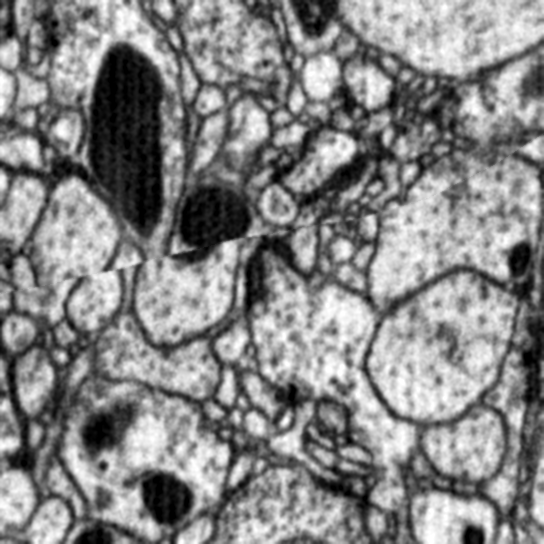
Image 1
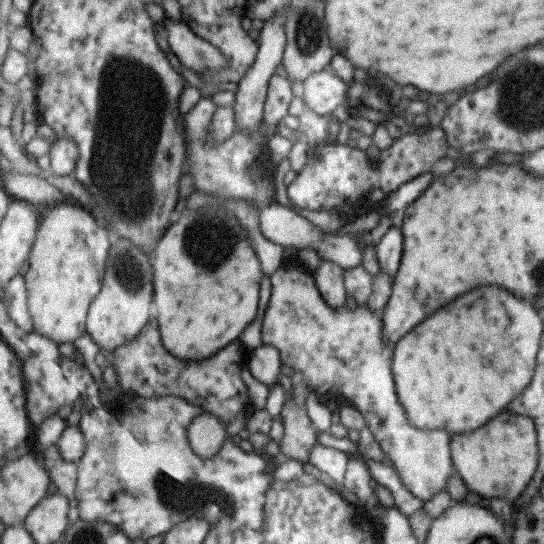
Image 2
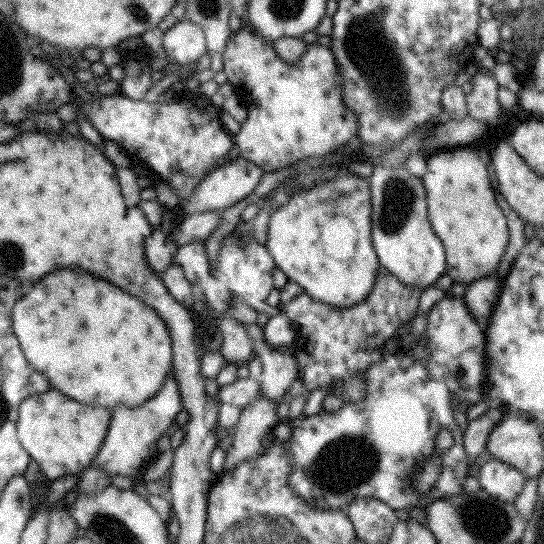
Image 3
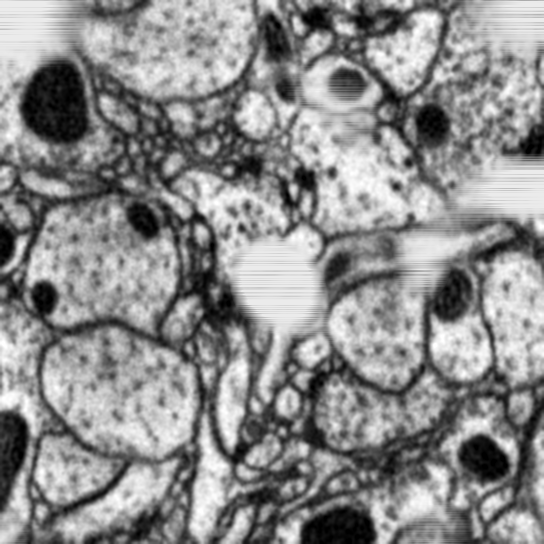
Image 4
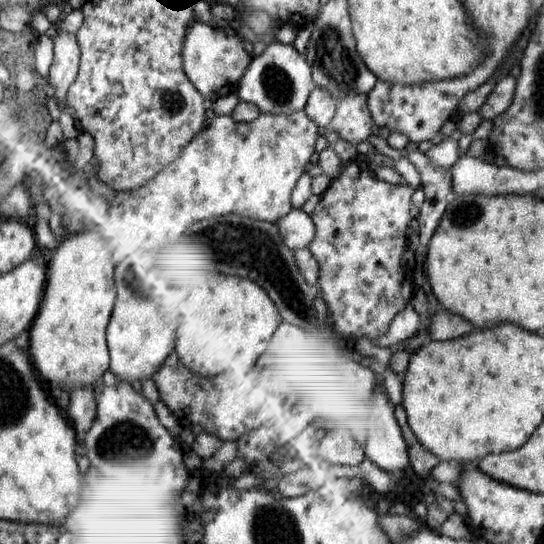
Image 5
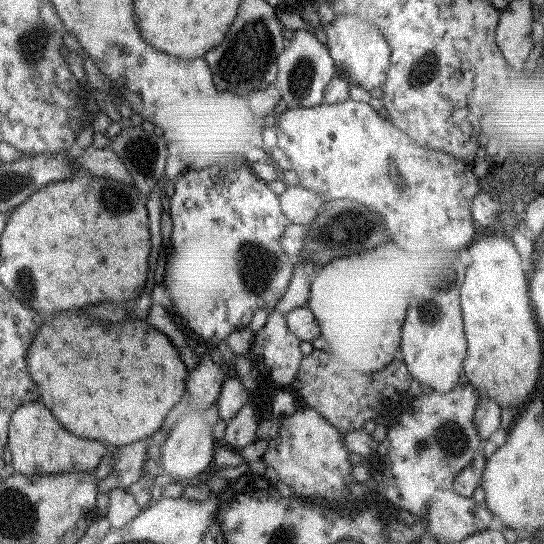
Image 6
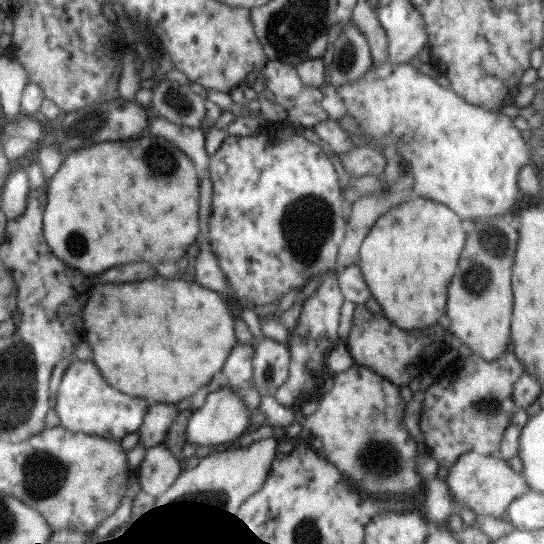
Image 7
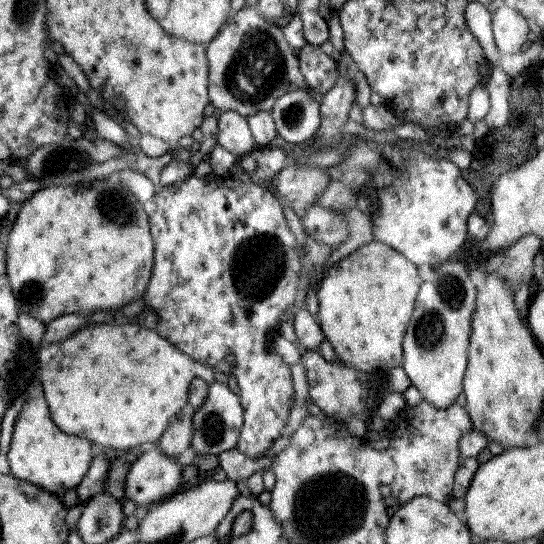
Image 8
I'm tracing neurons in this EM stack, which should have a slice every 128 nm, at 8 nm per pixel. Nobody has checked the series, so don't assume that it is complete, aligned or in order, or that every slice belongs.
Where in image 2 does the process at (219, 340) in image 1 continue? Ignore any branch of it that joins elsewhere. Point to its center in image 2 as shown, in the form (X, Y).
(262, 363)

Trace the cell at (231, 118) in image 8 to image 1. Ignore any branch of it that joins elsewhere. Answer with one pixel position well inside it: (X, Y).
(320, 76)

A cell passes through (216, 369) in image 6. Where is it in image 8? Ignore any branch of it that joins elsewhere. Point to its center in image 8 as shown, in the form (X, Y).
(178, 438)

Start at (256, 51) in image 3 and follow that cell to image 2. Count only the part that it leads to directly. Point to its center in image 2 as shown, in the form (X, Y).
(229, 170)

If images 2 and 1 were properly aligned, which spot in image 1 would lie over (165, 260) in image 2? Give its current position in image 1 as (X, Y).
(167, 247)

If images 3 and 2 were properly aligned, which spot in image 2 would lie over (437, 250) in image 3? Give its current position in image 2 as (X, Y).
(92, 320)

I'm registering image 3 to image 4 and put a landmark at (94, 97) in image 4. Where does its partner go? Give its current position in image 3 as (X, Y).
(25, 44)

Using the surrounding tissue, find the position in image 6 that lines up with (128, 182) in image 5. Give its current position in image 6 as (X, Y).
(455, 164)

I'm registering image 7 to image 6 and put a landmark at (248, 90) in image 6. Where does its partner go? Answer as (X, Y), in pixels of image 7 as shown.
(297, 47)

